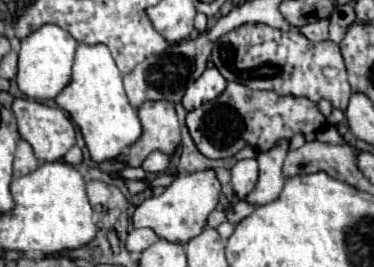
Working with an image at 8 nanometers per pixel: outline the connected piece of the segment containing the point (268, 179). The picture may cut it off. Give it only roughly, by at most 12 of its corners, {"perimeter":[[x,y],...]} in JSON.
{"perimeter":[[286,143],[258,153],[260,177],[246,197],[256,207],[282,193]]}

